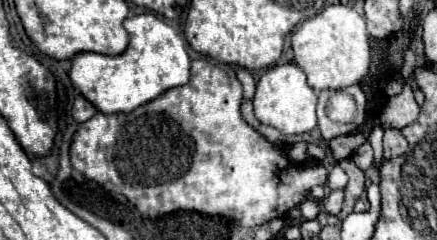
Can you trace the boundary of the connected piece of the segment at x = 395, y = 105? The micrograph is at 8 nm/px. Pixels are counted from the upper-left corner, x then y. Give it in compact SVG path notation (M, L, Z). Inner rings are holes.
M407 79L404 83L402 93L394 95L388 105L384 107L384 113L380 117L382 121L382 127L390 129L390 127L396 127L396 129L402 129L410 123L416 121L420 113L420 107L416 105L414 101L414 93L412 93L412 87L410 81Z

